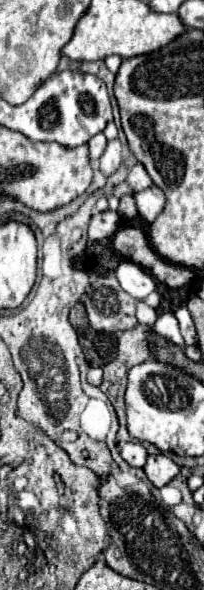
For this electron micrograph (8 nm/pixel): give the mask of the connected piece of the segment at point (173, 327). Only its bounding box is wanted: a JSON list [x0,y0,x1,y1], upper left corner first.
[153,312,185,345]

